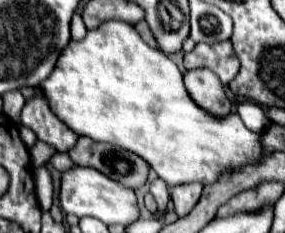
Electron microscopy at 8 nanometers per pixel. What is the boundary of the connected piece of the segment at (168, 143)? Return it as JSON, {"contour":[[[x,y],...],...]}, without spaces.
{"contour":[[[123,20],[101,22],[101,26],[87,32],[83,40],[71,40],[59,56],[55,70],[39,84],[39,90],[43,96],[47,96],[47,102],[53,106],[57,118],[63,120],[77,136],[123,146],[125,150],[139,154],[151,164],[157,176],[167,182],[167,186],[187,182],[213,184],[229,168],[257,162],[263,156],[259,134],[247,130],[239,114],[213,118],[195,102],[191,102],[175,62],[161,50],[147,46],[137,30]]]}

